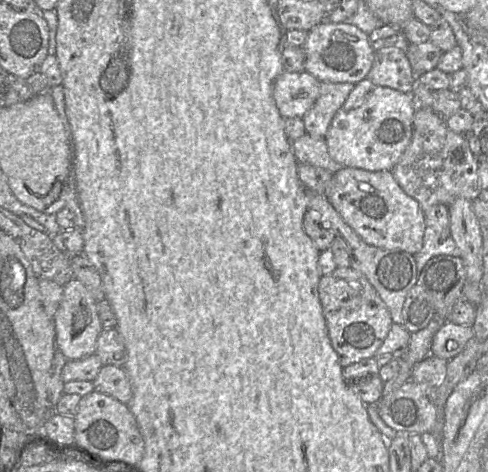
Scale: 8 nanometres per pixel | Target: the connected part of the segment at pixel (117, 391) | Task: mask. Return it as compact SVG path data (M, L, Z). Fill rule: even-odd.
M103 365L93 381L94 390L114 397L123 404L132 398L132 388L123 367Z

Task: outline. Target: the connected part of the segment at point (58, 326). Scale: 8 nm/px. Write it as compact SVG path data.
M74 277L64 285L63 299L54 316L54 328L56 347L67 360L83 359L95 353L96 341L102 331L96 301Z

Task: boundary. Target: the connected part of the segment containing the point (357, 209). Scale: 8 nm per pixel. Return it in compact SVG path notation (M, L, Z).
M341 167L332 174L331 182L324 195L345 223L368 245L387 250L402 250L412 255L421 250L427 227L425 213L419 203L403 191L391 171L372 172Z

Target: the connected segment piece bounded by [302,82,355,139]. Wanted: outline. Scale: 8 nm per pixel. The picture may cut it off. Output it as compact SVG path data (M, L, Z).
M321 82L318 98L302 117L305 134L324 139L335 113L342 107L354 86L349 82Z

